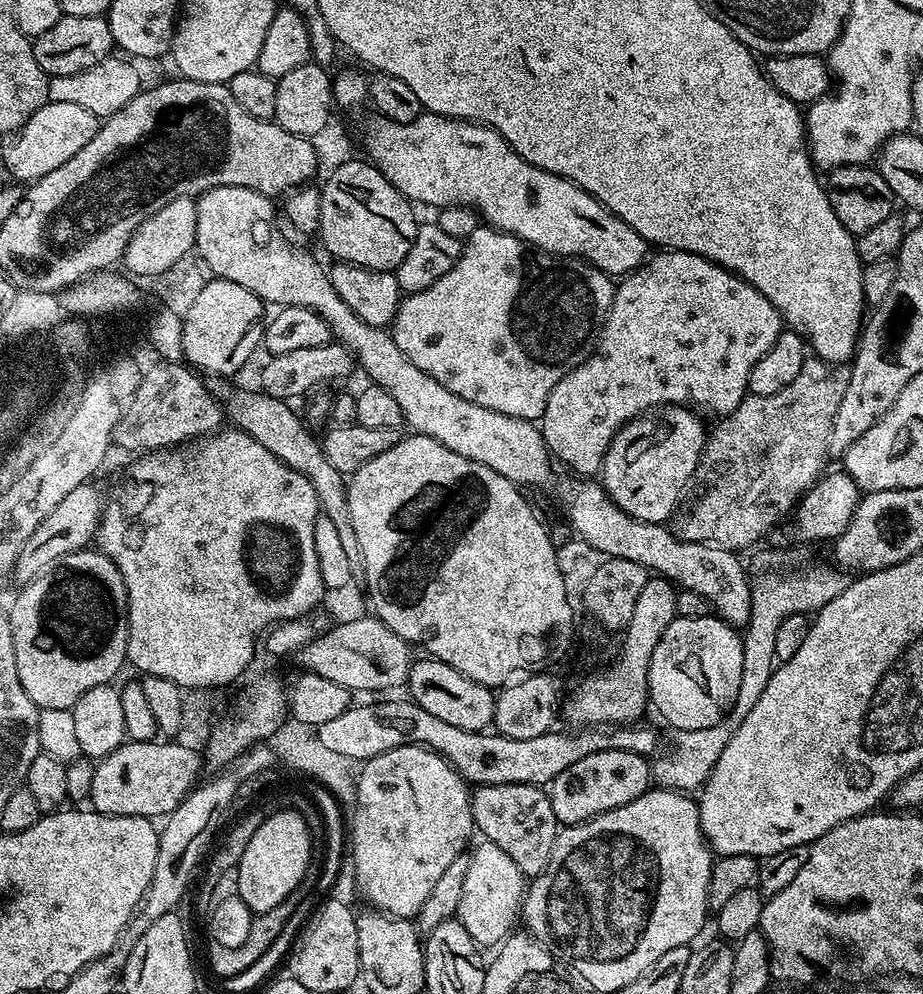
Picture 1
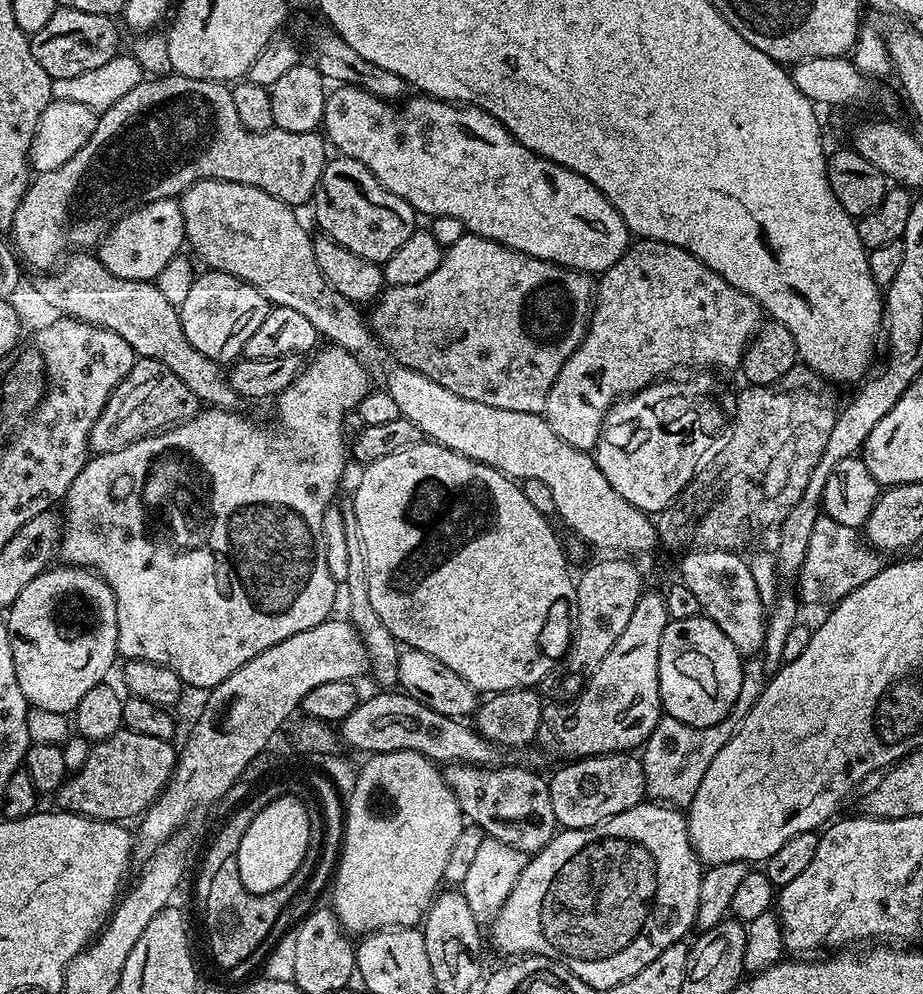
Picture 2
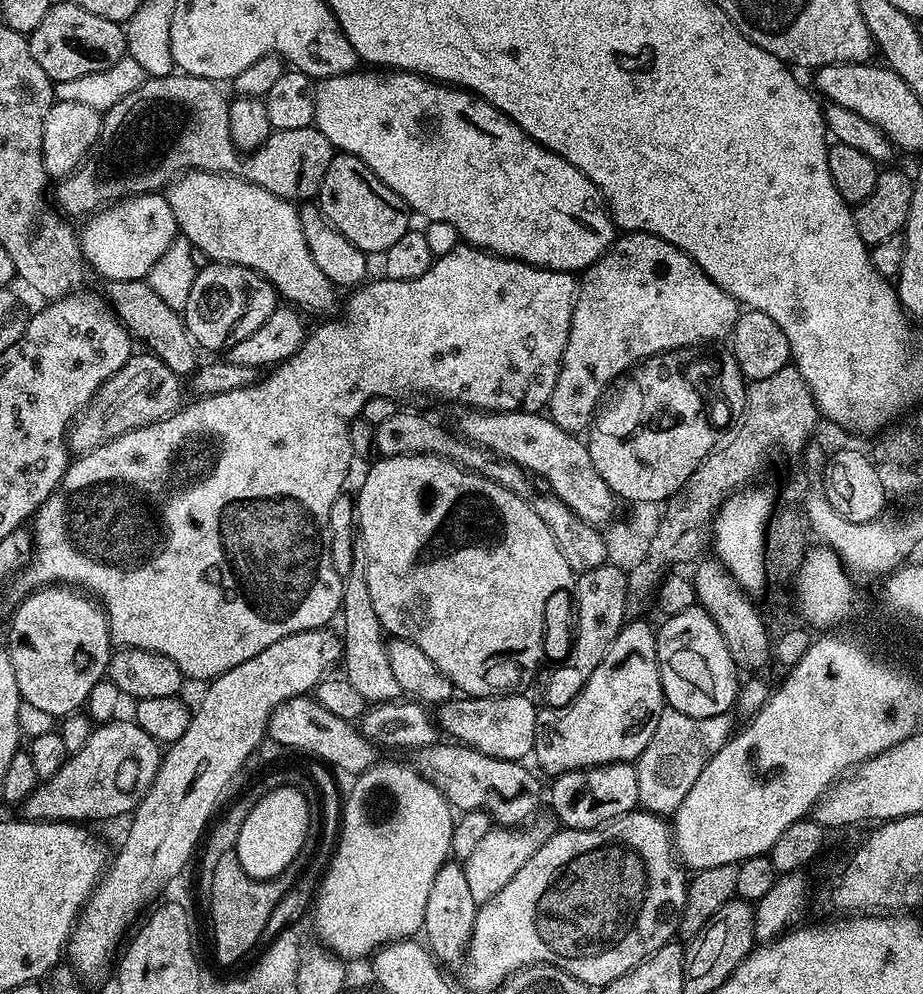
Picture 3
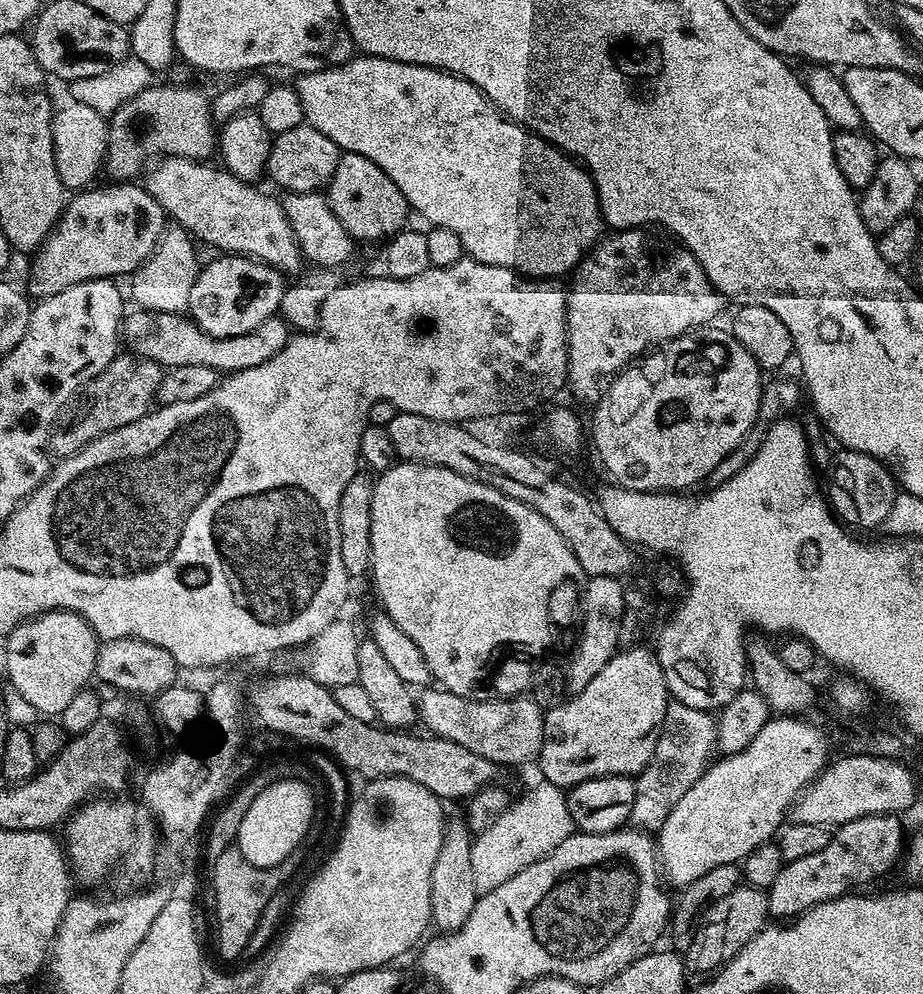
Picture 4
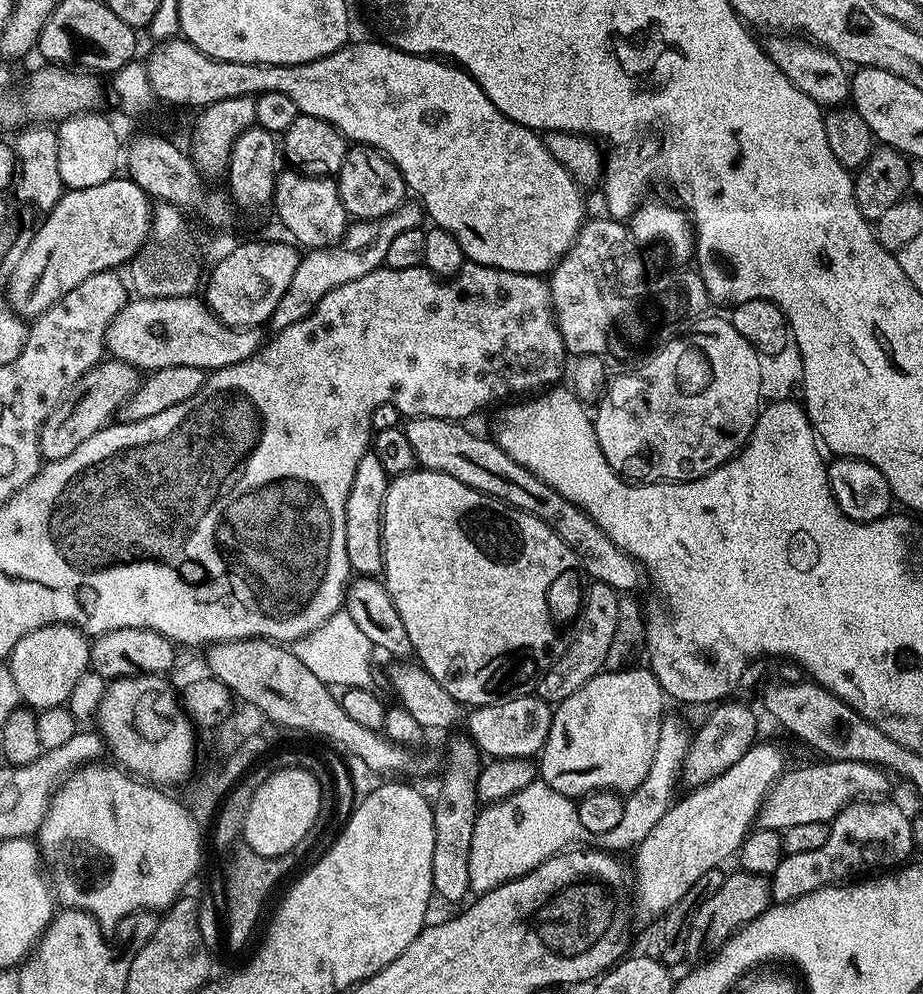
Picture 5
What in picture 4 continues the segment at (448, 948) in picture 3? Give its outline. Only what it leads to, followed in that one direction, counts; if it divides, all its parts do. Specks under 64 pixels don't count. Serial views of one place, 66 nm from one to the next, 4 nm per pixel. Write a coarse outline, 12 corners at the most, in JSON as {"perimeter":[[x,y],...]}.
{"perimeter":[[463,819],[444,825],[430,870],[432,924],[457,932],[477,891]]}

